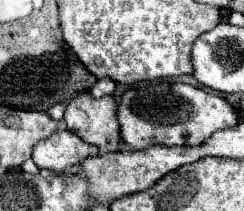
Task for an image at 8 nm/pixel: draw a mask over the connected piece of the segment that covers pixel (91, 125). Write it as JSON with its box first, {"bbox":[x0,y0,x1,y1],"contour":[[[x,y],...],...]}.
{"bbox":[63,94,121,152],"contour":[[[79,94],[69,100],[63,120],[67,130],[81,140],[95,144],[101,152],[115,152],[121,142],[115,114],[117,104],[113,96],[93,98],[89,94]]]}

